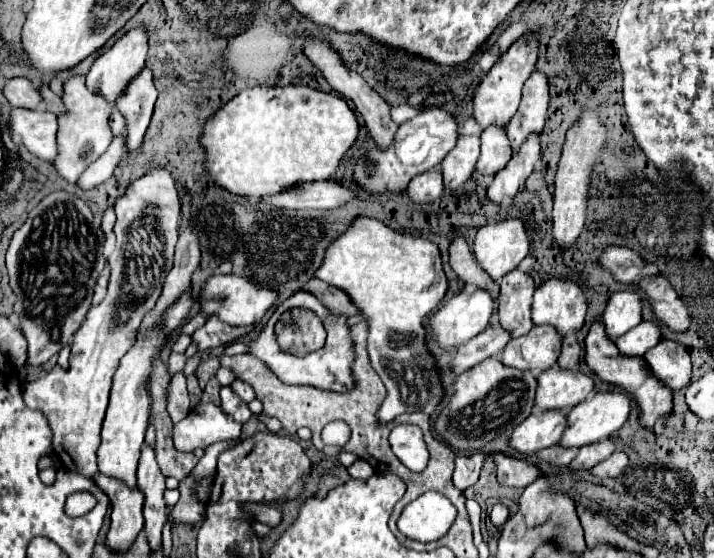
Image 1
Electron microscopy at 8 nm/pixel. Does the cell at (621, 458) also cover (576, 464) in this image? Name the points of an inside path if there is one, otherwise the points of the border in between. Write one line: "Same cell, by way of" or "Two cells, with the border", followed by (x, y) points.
Two cells, with the border (589, 474), (595, 465), (604, 461), (616, 451)

